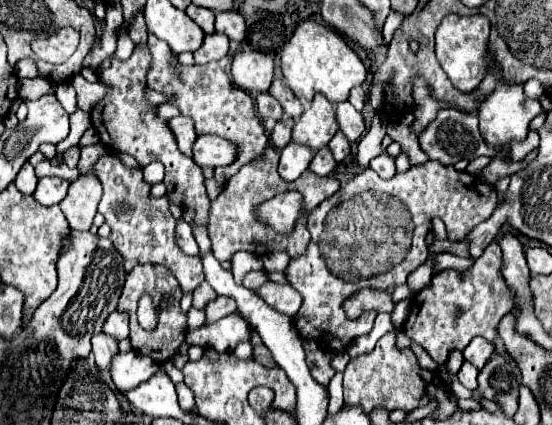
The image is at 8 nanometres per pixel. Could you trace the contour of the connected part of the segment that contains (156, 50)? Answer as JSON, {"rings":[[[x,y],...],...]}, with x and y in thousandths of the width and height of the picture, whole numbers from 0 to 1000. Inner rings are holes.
{"rings":[[[279,82],[268,87],[268,115],[275,125],[275,153],[264,176],[268,205],[301,224],[304,242],[326,256],[326,271],[344,275],[351,285],[355,313],[395,318],[428,341],[428,351],[431,351],[428,374],[409,393],[388,398],[391,426],[409,431],[438,388],[449,388],[478,365],[478,355],[486,346],[486,322],[475,304],[471,280],[464,275],[460,242],[457,242],[453,224],[446,214],[424,205],[424,195],[417,195],[417,181],[409,176],[409,167],[391,144],[384,144],[377,153],[330,153],[330,148],[315,144],[312,115],[297,96],[283,92]]]}

